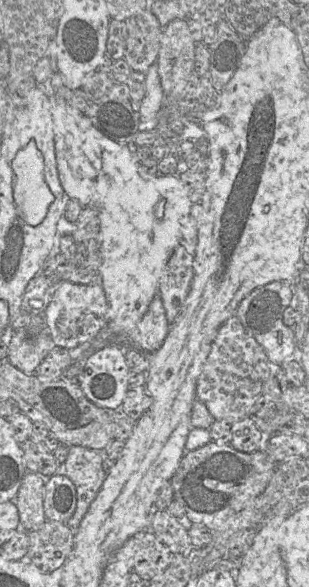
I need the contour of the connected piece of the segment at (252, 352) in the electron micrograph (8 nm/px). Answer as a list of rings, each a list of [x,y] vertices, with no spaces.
[[[235,314],[217,331],[198,377],[195,397],[206,405],[214,420],[234,424],[249,416],[253,405],[263,394],[268,374],[269,359],[265,350]]]

